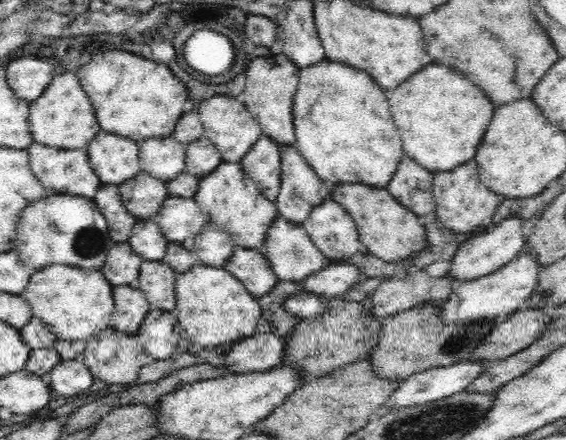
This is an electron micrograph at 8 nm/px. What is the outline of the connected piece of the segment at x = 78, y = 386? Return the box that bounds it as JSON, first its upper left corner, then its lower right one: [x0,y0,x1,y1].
[46,358,95,396]

